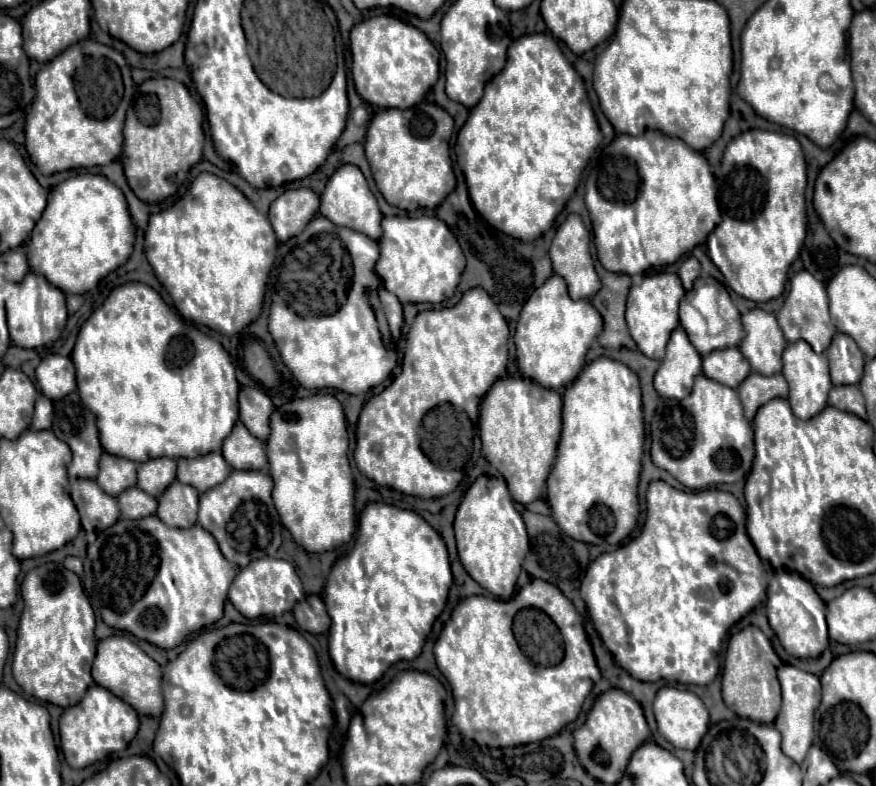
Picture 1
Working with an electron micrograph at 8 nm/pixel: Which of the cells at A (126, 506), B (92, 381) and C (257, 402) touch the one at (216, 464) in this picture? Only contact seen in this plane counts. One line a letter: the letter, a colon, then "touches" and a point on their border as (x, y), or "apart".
A: apart
B: touches (199, 455)
C: apart

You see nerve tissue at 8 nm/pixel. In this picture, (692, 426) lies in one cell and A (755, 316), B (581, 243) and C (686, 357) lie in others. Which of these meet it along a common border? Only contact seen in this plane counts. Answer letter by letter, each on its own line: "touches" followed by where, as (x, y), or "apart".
A: apart
B: apart
C: touches (688, 395)

